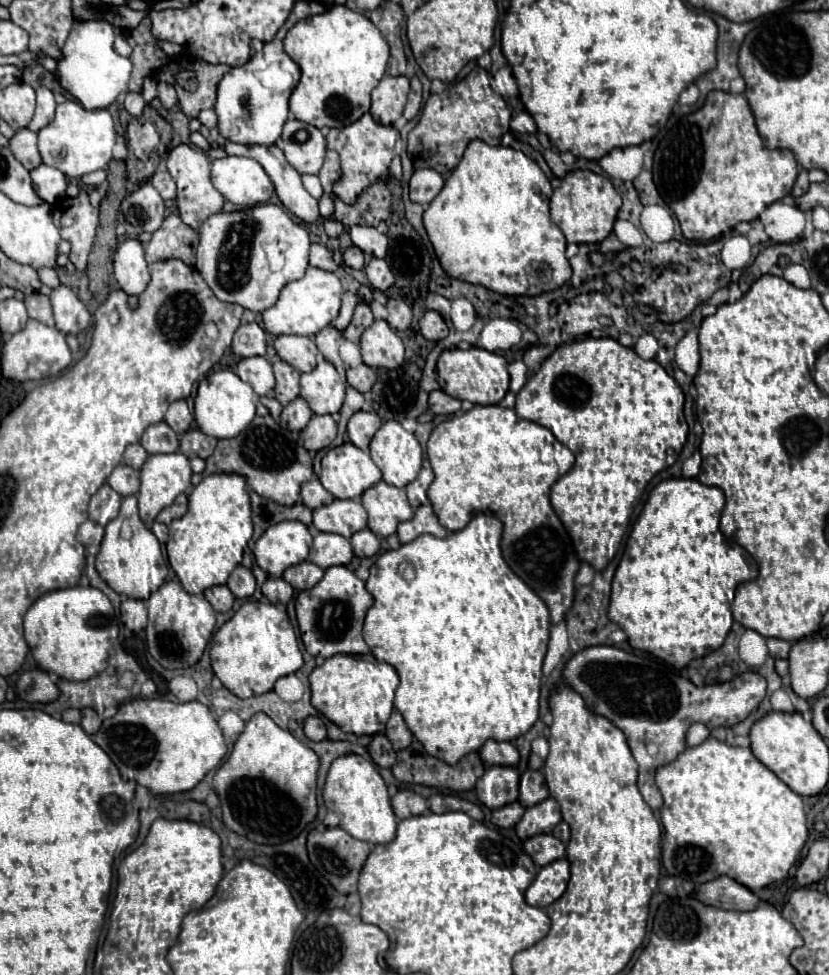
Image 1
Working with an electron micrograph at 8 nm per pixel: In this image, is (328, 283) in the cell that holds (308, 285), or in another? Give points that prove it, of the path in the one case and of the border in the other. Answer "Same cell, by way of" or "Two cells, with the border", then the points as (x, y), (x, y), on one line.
Same cell, by way of (328, 282)

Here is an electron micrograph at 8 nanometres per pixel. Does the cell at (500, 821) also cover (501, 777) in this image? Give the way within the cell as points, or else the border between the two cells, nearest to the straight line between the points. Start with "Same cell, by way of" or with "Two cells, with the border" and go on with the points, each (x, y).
Two cells, with the border (493, 810), (499, 809), (499, 807), (504, 807), (505, 805), (508, 805), (509, 803), (514, 803), (518, 800)

